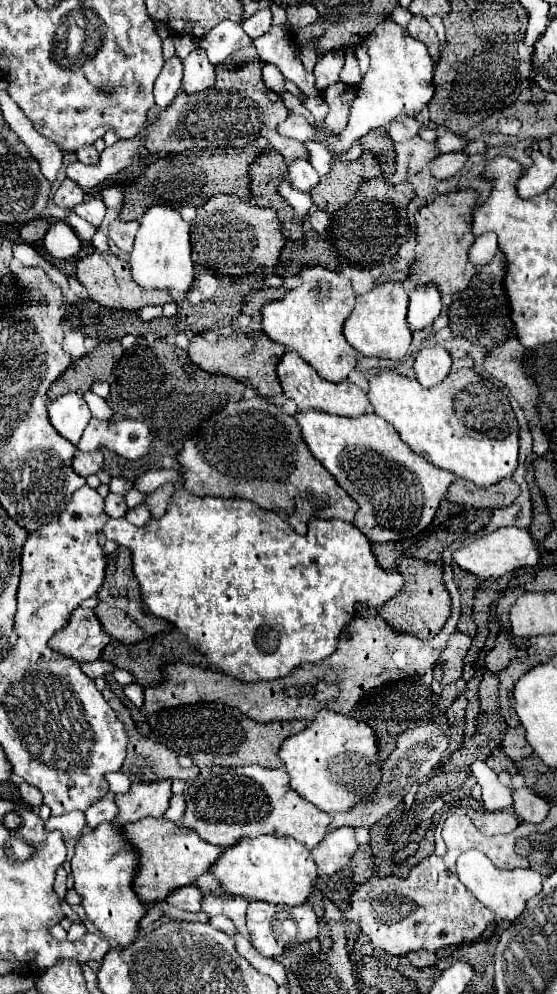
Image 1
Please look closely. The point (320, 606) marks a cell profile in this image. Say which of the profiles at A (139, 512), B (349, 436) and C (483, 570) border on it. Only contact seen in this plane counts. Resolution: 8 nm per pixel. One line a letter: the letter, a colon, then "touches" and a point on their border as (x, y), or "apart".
A: touches (134, 524)
B: touches (361, 532)
C: apart

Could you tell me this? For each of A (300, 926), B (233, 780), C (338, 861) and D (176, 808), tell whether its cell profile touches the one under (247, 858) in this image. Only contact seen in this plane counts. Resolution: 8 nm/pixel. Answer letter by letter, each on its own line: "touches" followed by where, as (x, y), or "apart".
A: touches (277, 903)
B: touches (270, 834)
C: touches (313, 860)
D: apart

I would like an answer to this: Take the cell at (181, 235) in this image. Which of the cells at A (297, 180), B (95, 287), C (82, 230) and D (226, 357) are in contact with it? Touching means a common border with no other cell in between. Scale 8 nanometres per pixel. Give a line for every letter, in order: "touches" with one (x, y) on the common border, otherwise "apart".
A: apart
B: touches (147, 288)
C: apart
D: touches (191, 284)

